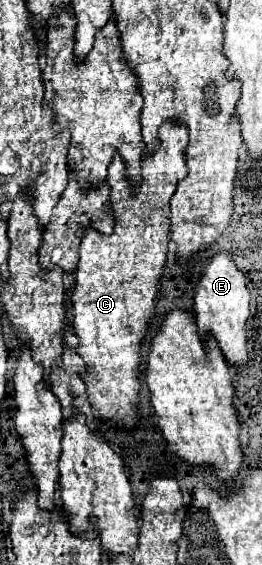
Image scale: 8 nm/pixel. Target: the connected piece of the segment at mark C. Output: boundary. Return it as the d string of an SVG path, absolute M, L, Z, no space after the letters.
M167 120L159 132L161 144L141 160L141 184L131 184L121 154L113 156L107 174L111 186L107 214L113 216L115 230L111 236L105 236L93 226L87 226L79 246L81 260L75 270L75 290L71 296L73 334L79 340L77 352L87 366L83 380L95 416L115 424L125 424L125 428L133 428L137 422L139 344L151 316L155 314L155 296L167 260L171 198L177 190L177 182L187 174L187 126Z

